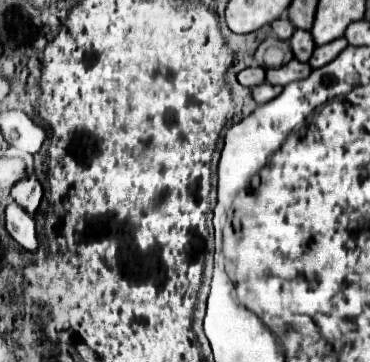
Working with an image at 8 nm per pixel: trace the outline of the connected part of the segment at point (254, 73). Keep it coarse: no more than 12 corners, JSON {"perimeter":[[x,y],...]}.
{"perimeter":[[250,66],[238,74],[242,86],[266,82],[266,70],[262,66]]}

